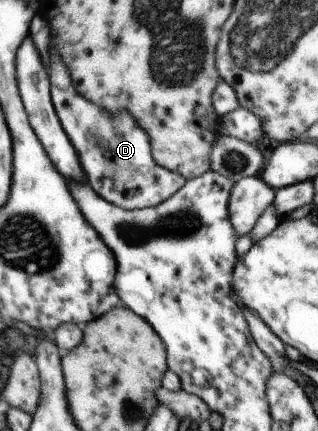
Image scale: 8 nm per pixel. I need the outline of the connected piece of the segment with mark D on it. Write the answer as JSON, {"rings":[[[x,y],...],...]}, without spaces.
{"rings":[[[51,39],[48,42],[48,52],[52,104],[70,144],[78,154],[80,166],[86,173],[86,180],[92,190],[110,204],[120,206],[124,210],[155,207],[174,196],[188,180],[182,174],[170,172],[168,168],[156,164],[152,156],[152,140],[146,130],[136,124],[134,116],[128,110],[112,114],[80,96]]]}

